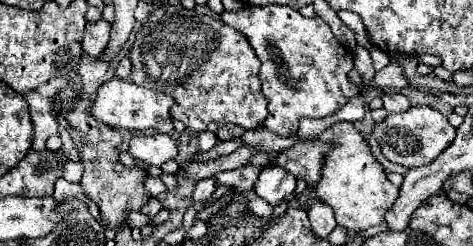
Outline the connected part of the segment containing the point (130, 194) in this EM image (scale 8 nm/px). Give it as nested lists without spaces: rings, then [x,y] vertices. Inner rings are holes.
[[[63,88],[53,96],[53,114],[59,120],[65,120],[73,134],[71,140],[75,144],[75,148],[81,154],[81,162],[83,162],[83,190],[85,194],[99,206],[101,216],[105,218],[105,222],[117,230],[117,226],[121,222],[125,222],[127,214],[131,210],[139,210],[143,204],[147,204],[147,200],[151,198],[143,186],[143,180],[147,178],[147,172],[143,168],[127,168],[119,162],[119,150],[117,146],[123,142],[123,136],[119,134],[119,130],[97,122],[87,108],[91,106],[91,96],[83,90],[83,88]]]

